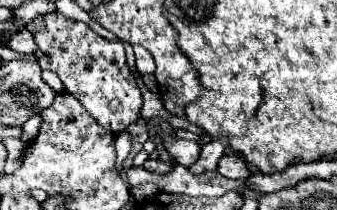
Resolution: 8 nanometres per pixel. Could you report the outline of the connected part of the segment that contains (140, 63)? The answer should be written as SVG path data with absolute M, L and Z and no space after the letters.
M133 46L135 50L135 60L137 60L137 70L141 74L153 74L155 72L155 62L151 58L151 52L145 50L143 46Z

